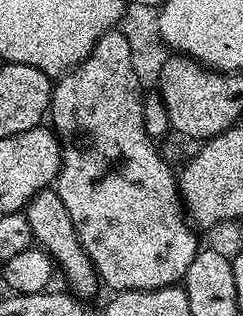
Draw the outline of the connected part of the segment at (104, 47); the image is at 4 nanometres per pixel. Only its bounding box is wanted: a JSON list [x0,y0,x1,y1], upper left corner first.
[49,28,201,292]

